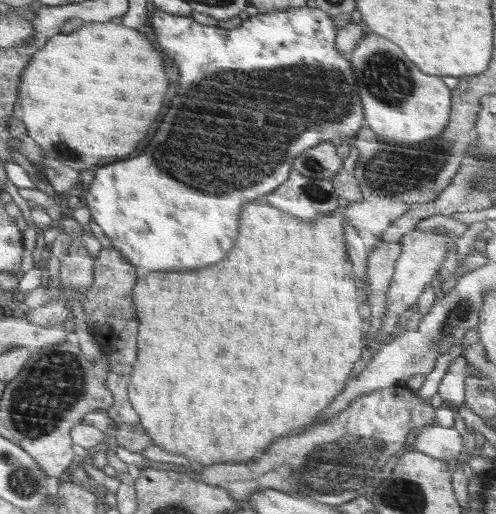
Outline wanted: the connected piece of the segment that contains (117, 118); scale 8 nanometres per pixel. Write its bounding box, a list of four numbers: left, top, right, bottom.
[18,22,172,172]

